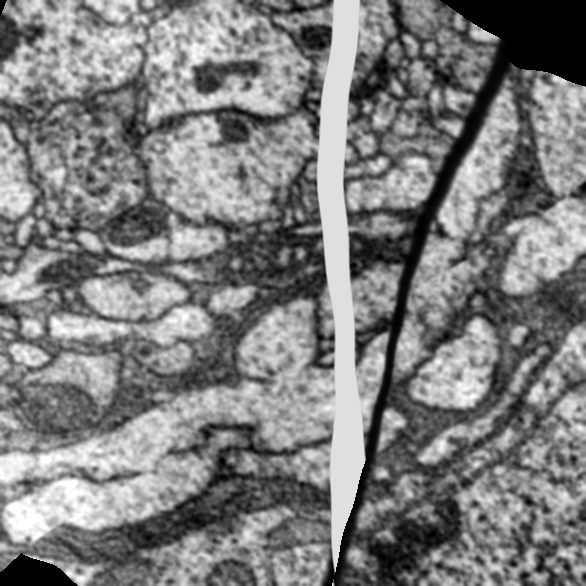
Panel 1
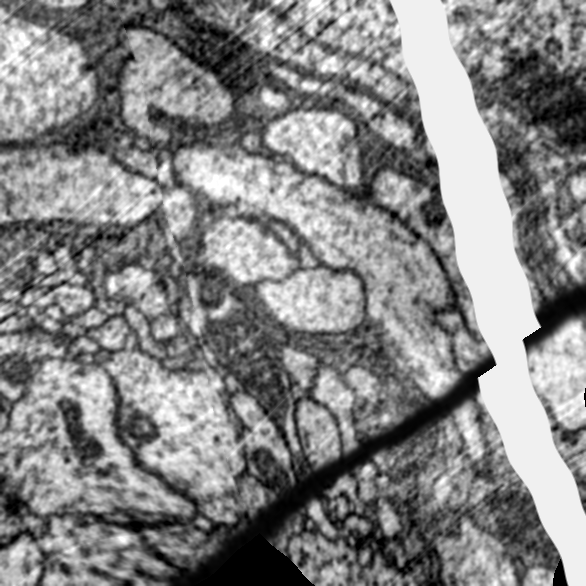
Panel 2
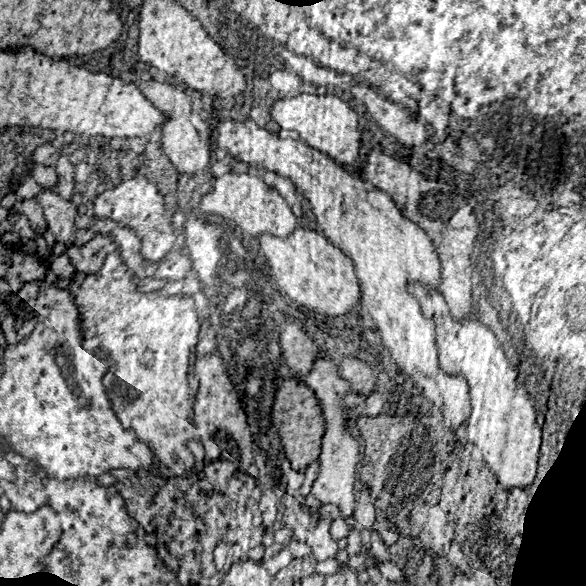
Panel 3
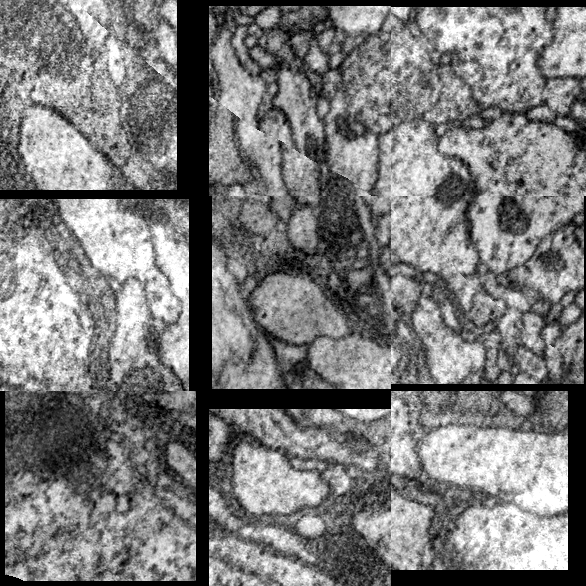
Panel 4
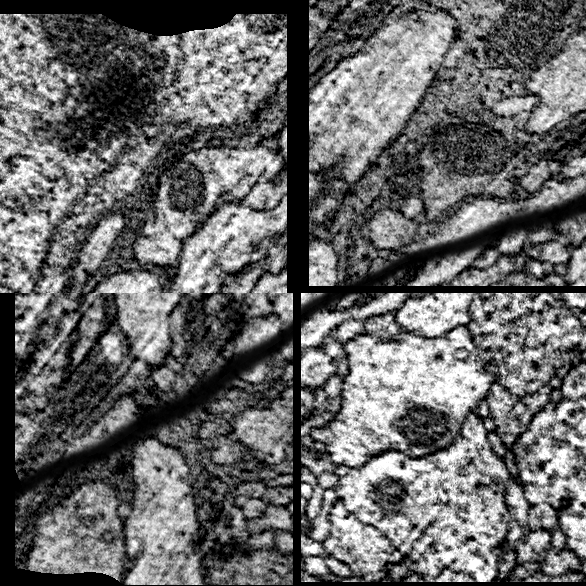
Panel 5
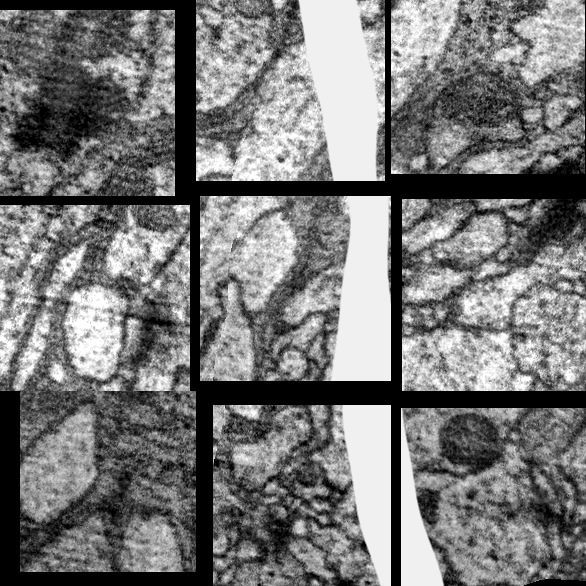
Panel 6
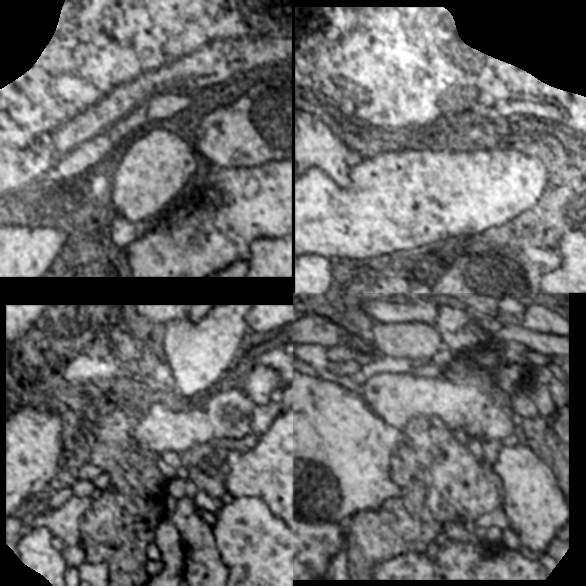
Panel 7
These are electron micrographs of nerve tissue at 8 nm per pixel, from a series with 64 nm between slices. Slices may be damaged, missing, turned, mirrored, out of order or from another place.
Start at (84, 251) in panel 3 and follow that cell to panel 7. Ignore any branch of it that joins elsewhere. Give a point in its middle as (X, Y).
(205, 463)

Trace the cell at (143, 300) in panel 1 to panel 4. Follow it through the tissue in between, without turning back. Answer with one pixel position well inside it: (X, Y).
(301, 171)

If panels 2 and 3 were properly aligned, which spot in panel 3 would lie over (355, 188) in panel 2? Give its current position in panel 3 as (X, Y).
(354, 167)

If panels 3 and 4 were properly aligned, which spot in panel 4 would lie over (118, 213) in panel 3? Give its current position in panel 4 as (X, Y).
(462, 350)

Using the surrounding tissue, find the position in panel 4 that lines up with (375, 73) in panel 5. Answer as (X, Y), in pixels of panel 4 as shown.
(93, 203)

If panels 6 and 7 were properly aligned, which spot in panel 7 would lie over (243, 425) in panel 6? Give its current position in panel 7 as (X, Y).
(178, 388)

